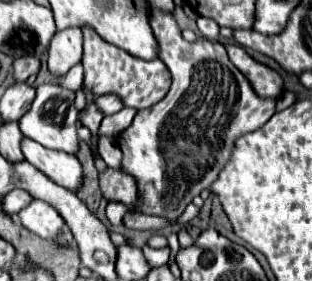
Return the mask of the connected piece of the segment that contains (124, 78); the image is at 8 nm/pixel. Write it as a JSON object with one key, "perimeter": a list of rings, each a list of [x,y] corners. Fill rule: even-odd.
{"perimeter":[[[90,25],[82,27],[82,33],[84,33],[82,65],[84,65],[84,87],[86,89],[90,89],[94,95],[116,93],[124,99],[124,105],[134,107],[134,109],[146,109],[158,103],[160,99],[164,99],[172,83],[172,75],[168,67],[164,65],[164,61],[160,59],[144,61],[140,57],[134,57],[128,51],[112,43],[106,43]]]}

